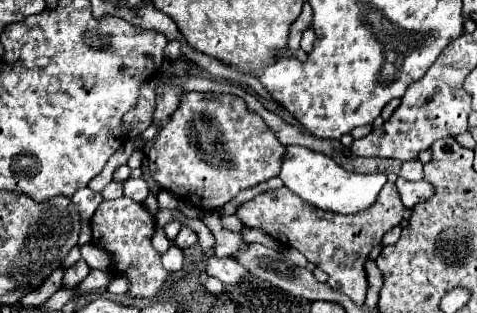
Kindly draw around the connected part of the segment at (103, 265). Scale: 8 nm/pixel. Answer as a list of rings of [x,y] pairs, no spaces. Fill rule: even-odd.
[[[87,243],[81,247],[81,257],[87,261],[91,269],[101,269],[105,273],[111,273],[111,253],[103,253],[103,249]]]

